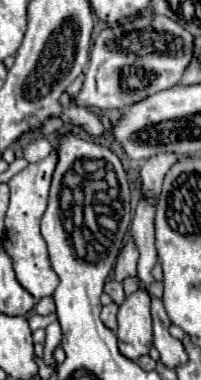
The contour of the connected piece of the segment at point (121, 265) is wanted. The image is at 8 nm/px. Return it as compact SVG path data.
M129 237L127 243L123 245L117 263L115 263L115 279L123 281L129 277L137 277L137 259L139 259L139 251L135 241Z

